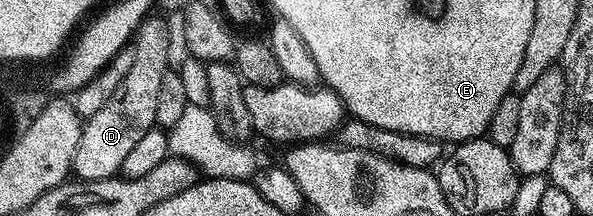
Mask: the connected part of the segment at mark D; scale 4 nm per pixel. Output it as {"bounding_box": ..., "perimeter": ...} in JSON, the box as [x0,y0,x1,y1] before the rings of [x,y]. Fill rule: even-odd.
{"bounding_box":[72,18,169,182],"perimeter":[[[151,18],[139,27],[138,37],[134,42],[134,64],[131,65],[130,72],[126,72],[126,80],[122,80],[122,84],[114,88],[114,96],[110,96],[110,100],[106,100],[106,104],[83,123],[78,152],[72,161],[77,179],[93,182],[117,175],[127,153],[138,144],[138,140],[142,140],[142,136],[146,136],[146,132],[156,126],[154,107],[158,101],[158,88],[162,88],[162,76],[169,69],[169,23],[160,18]]]}

